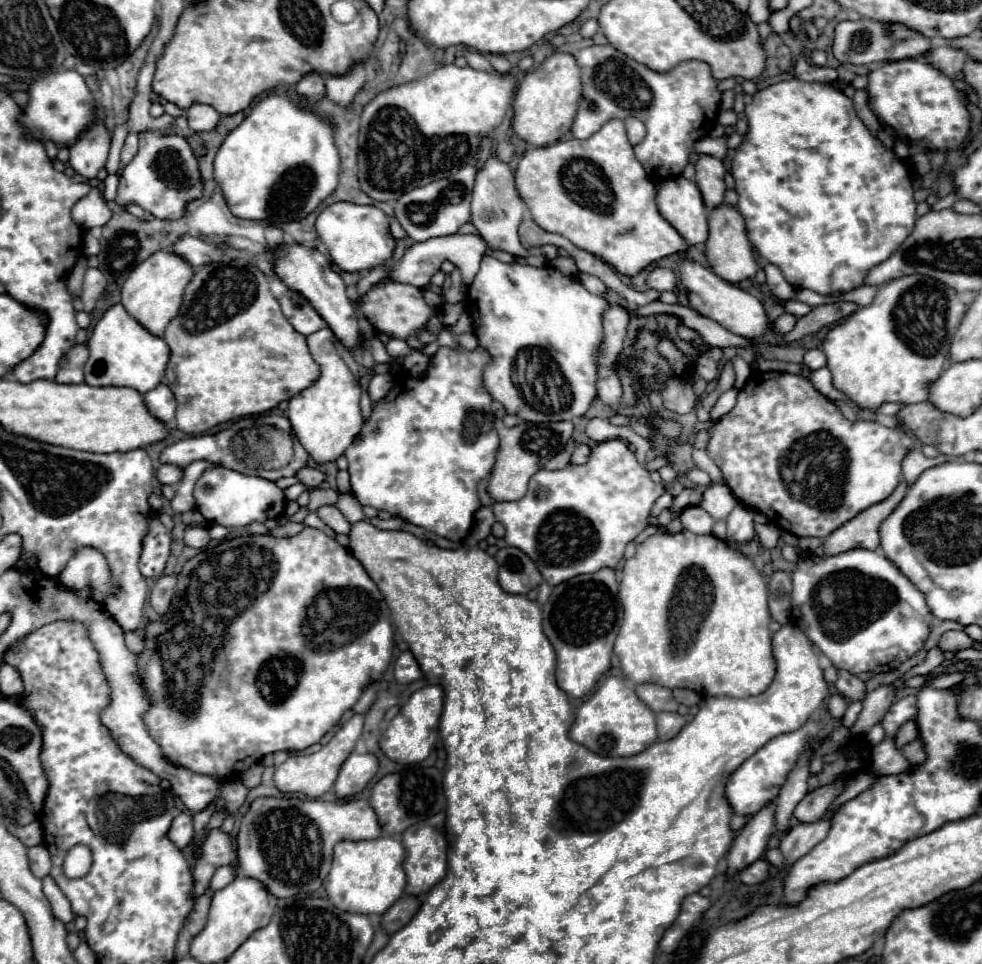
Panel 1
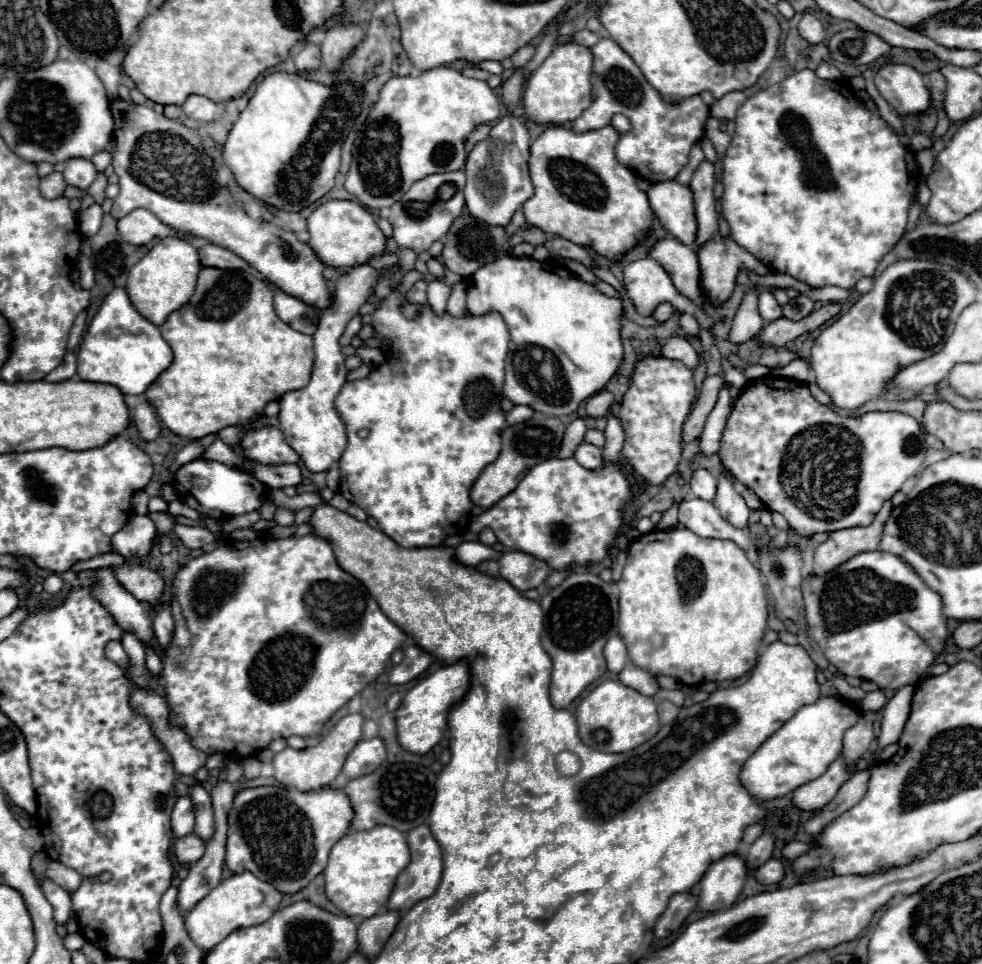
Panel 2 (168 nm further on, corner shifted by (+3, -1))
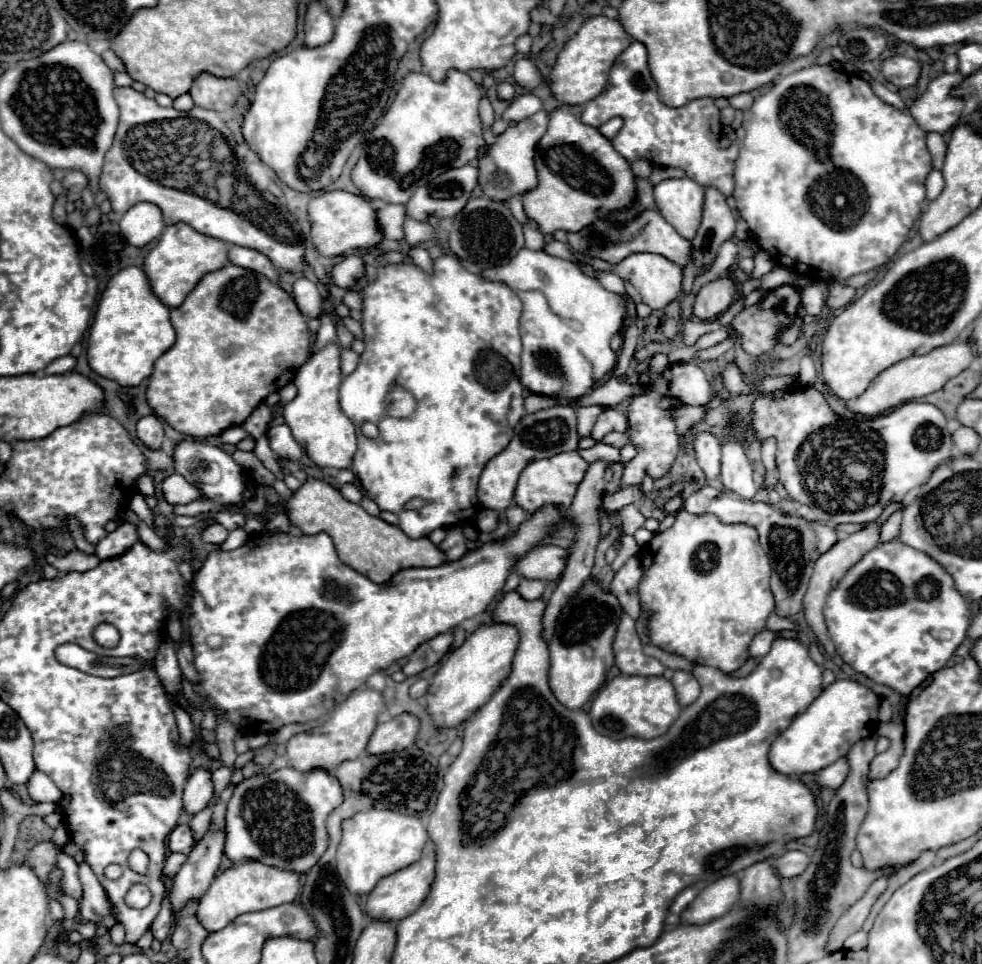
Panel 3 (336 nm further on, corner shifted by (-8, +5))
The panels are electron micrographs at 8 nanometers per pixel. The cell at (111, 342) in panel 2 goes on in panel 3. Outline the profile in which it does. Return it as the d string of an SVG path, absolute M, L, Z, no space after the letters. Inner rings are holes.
M139 266L119 270L103 290L89 330L87 358L91 370L121 386L139 386L151 376L155 360L175 344L175 330L169 322L169 308L153 294L147 274Z

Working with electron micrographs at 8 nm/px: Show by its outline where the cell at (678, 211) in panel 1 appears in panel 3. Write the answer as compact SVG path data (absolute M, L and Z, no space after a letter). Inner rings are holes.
M671 178L655 186L655 204L663 218L687 240L695 238L701 224L705 188L691 178Z

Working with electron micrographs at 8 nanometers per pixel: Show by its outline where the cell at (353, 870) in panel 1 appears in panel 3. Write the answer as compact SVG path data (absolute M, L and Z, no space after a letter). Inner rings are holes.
M373 808L367 812L357 812L355 816L343 820L341 830L343 838L337 846L337 866L341 880L353 894L371 892L383 876L389 876L391 872L407 868L407 864L419 860L421 850L429 840L427 828L417 816L407 816L395 810Z

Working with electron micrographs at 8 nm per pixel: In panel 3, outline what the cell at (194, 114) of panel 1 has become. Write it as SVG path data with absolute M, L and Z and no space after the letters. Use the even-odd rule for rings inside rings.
M201 72L193 80L189 94L191 94L195 106L217 110L217 112L231 108L237 102L237 98L241 96L237 76L219 78L209 72Z

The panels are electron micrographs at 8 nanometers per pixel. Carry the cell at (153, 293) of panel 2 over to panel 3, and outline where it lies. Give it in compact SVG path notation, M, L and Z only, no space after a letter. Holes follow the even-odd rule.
M179 222L173 226L165 226L159 242L145 256L143 270L147 272L151 286L155 288L155 294L159 296L159 300L163 300L163 304L167 304L169 308L177 308L187 298L187 292L195 288L195 284L199 282L199 276L211 270L219 270L225 264L229 264L227 252L229 252L227 242L217 240L213 236L205 236L193 230L189 224Z

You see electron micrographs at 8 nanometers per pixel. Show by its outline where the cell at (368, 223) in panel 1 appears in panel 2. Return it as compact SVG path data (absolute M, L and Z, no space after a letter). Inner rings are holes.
M328 200L320 204L308 218L310 246L316 256L336 268L354 268L368 264L370 258L382 256L386 252L386 236L378 228L376 216L372 216L362 204L352 200Z

